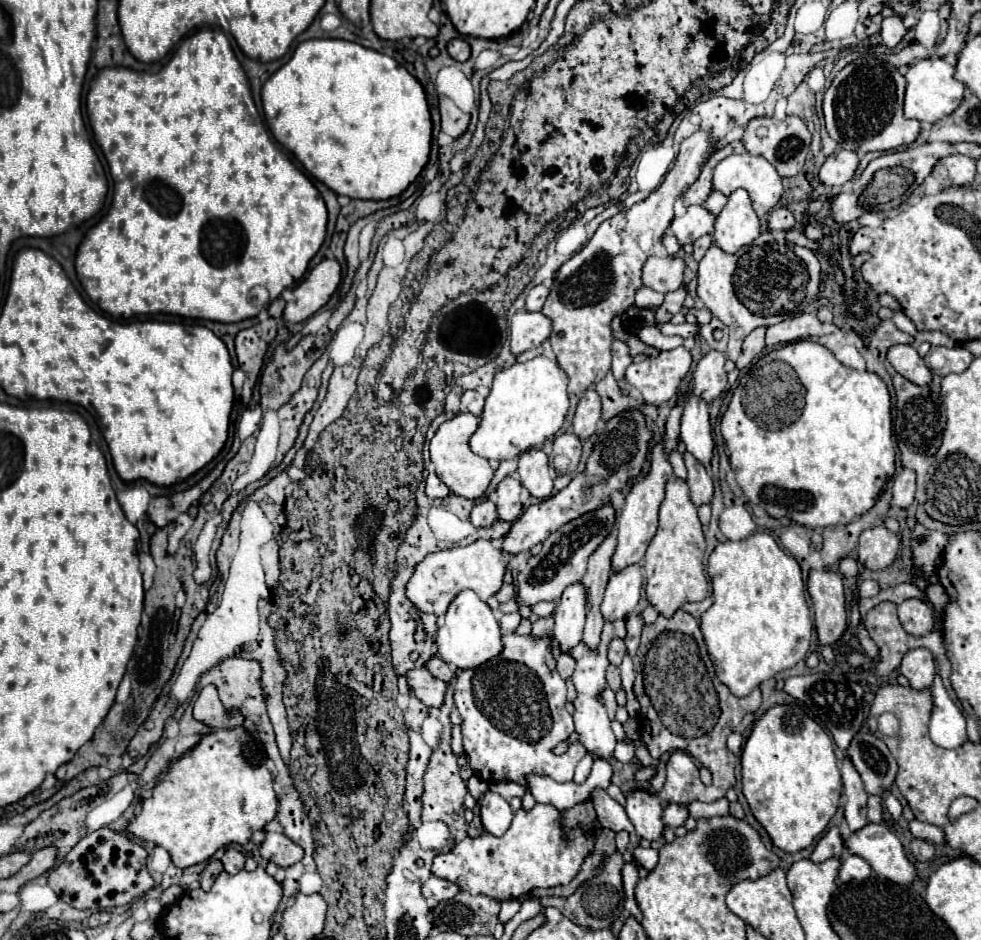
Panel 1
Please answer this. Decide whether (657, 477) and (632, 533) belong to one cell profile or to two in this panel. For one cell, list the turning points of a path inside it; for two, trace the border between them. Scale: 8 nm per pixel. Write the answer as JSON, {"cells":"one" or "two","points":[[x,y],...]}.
{"cells":"one","points":[[640,493]]}

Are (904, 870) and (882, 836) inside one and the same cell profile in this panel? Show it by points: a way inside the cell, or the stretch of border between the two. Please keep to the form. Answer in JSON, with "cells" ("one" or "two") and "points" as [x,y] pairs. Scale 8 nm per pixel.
{"cells":"one","points":[[898,854]]}

